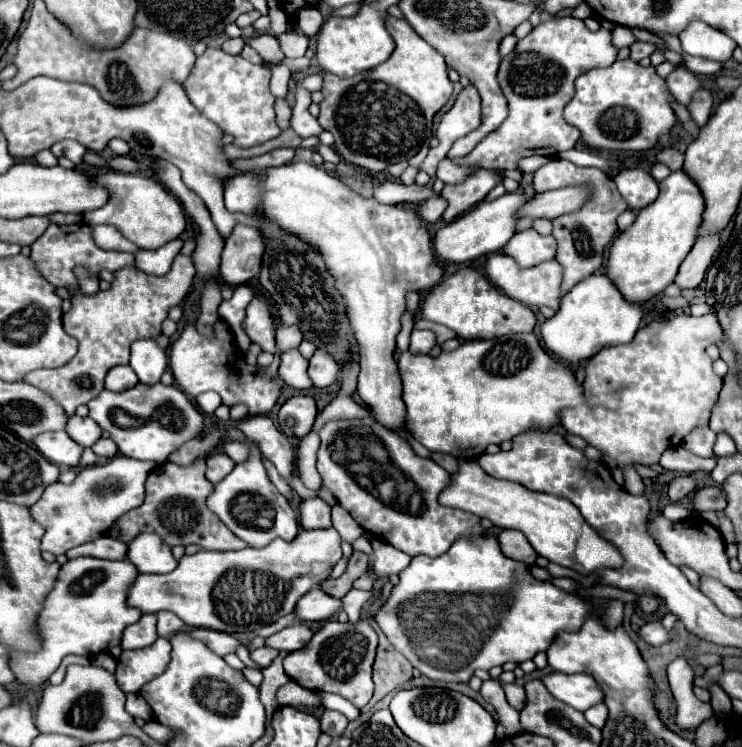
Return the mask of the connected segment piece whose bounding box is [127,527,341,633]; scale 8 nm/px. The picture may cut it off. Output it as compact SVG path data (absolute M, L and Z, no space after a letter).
M329 529L301 531L293 541L275 539L261 549L241 549L241 551L199 551L195 555L183 555L175 571L165 575L139 575L129 589L127 603L139 607L143 613L173 611L191 627L207 627L225 633L249 633L263 625L277 621L279 617L291 613L295 603L317 583L325 581L333 565L341 559L341 537Z

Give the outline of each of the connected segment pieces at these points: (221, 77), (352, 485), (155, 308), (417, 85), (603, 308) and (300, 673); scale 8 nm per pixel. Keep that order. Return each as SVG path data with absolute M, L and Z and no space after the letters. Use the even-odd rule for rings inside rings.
M207 49L197 57L183 87L191 103L219 129L233 135L233 145L247 149L261 145L281 133L275 123L275 97L269 91L271 71L265 65L253 65L241 55L229 55L223 49Z
M333 419L319 429L319 437L321 447L317 453L317 471L323 483L337 497L339 505L345 507L367 533L373 533L375 537L391 543L393 547L411 557L421 553L437 557L443 555L455 539L483 533L479 517L461 509L439 505L437 495L449 483L451 475L435 461L415 455L411 445L393 429L387 429L373 419Z
M177 255L171 271L165 277L147 275L139 269L121 269L115 273L111 289L95 295L83 295L71 291L73 307L63 315L65 331L79 341L77 355L59 369L31 371L25 381L37 389L47 391L71 417L77 405L89 403L103 391L105 375L115 365L129 363L129 345L137 339L155 339L161 335L161 323L167 319L169 309L177 307L189 293L195 277L195 265L191 257Z
M387 15L385 25L395 41L391 57L349 79L323 73L325 101L319 115L323 129L335 137L335 151L345 161L365 167L371 173L385 171L389 163L411 159L421 147L429 145L433 117L453 93L443 55L421 39L405 19ZM411 101L417 105L411 105Z
M593 273L579 281L563 299L555 317L541 325L541 335L547 349L567 363L577 363L579 359L589 359L605 347L615 347L629 343L639 329L643 319L643 309L639 303L627 301L615 283L605 273Z
M329 619L299 651L293 651L285 657L283 667L285 673L303 687L323 689L329 693L339 693L341 697L355 703L355 707L363 709L373 695L371 667L377 651L377 633L367 621L359 623L339 623Z

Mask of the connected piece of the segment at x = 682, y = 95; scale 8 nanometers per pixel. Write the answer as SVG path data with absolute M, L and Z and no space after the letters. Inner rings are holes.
M677 65L677 67L667 75L667 87L669 87L671 95L673 95L681 105L689 105L693 93L701 87L701 81L699 81L685 65Z

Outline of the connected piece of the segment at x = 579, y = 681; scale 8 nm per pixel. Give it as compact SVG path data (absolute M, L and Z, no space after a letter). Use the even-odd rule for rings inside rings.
M549 673L543 675L541 681L555 699L571 705L577 711L585 711L587 707L593 707L603 701L603 693L597 687L595 679L585 673Z

